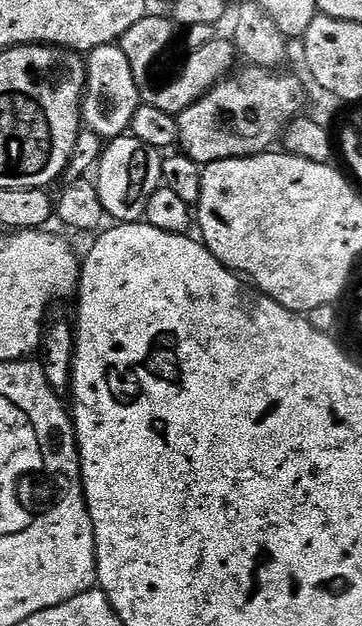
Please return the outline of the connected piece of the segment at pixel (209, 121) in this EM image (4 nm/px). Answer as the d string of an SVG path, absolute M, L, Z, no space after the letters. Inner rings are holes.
M248 64L245 69L232 72L222 81L214 82L206 90L207 94L200 96L179 118L178 148L189 159L193 159L200 167L224 161L234 157L252 157L258 153L266 153L272 147L280 144L286 134L287 126L304 112L303 85L295 77L283 73L287 71L272 71L263 69L260 65Z

